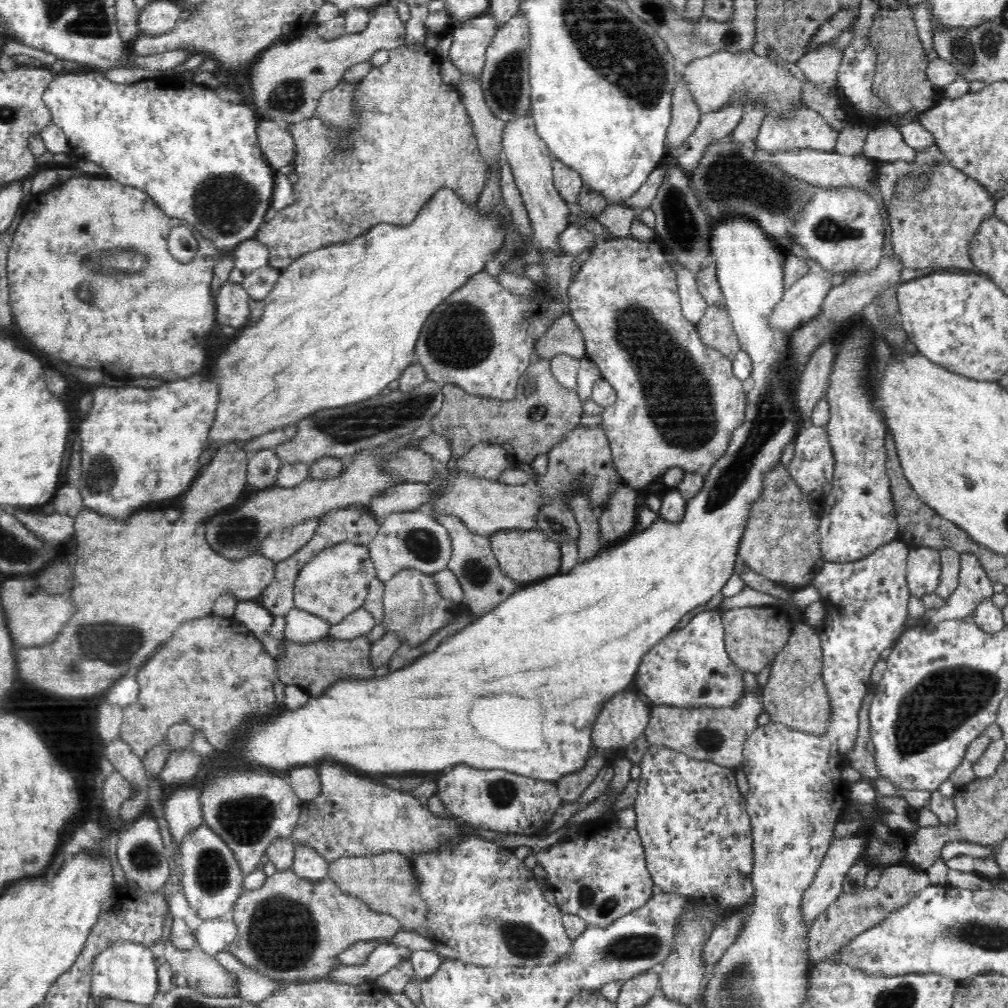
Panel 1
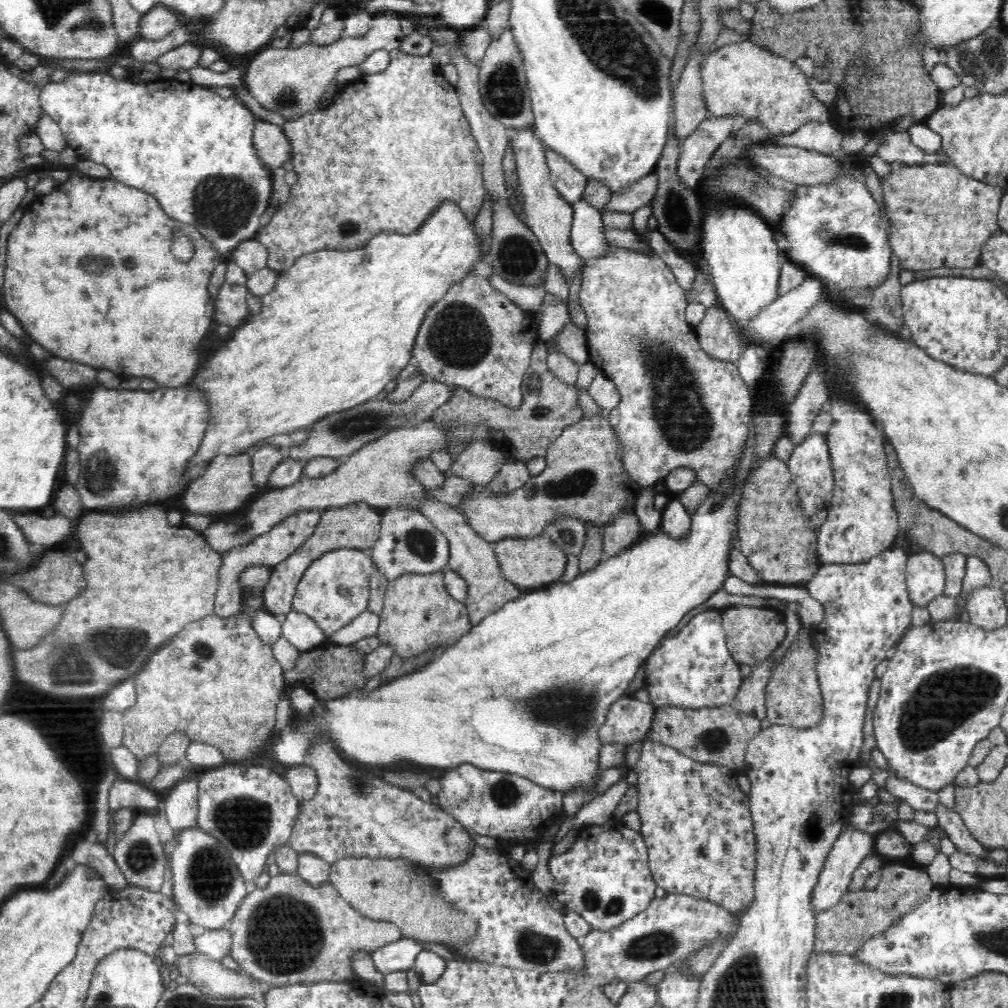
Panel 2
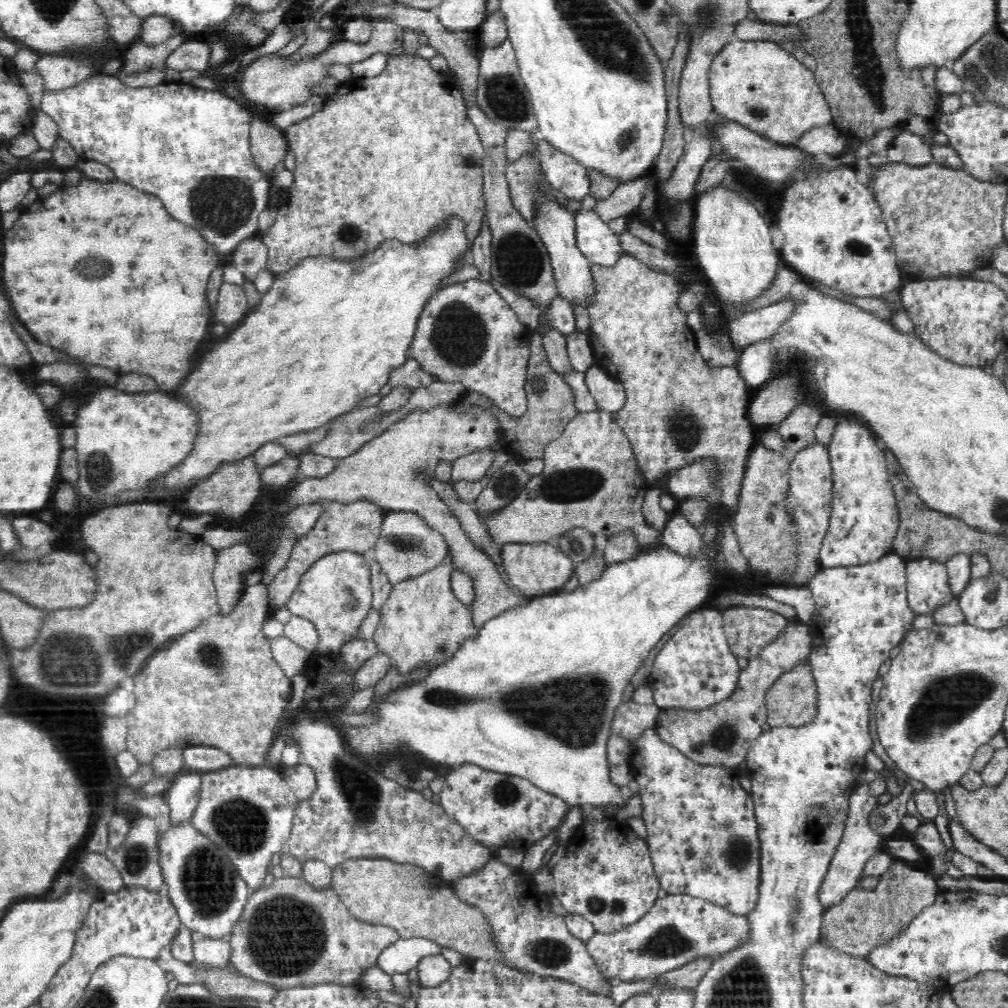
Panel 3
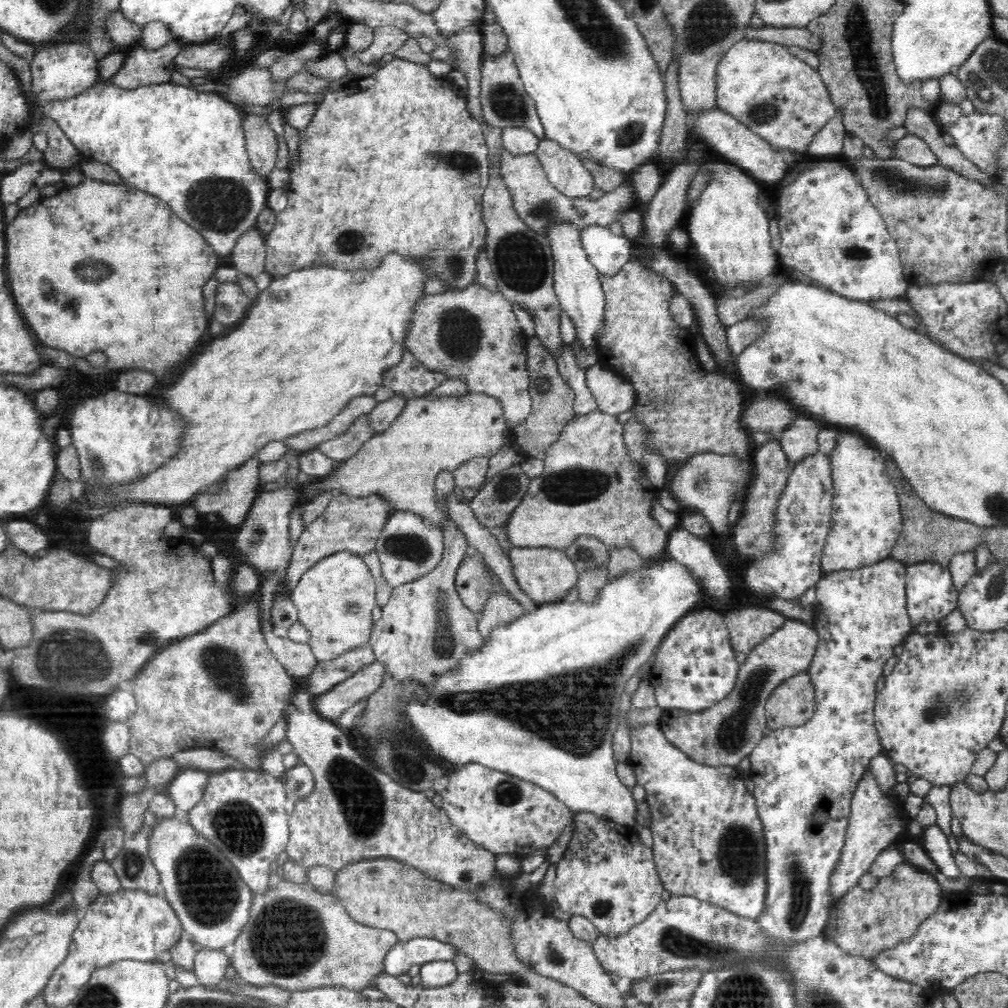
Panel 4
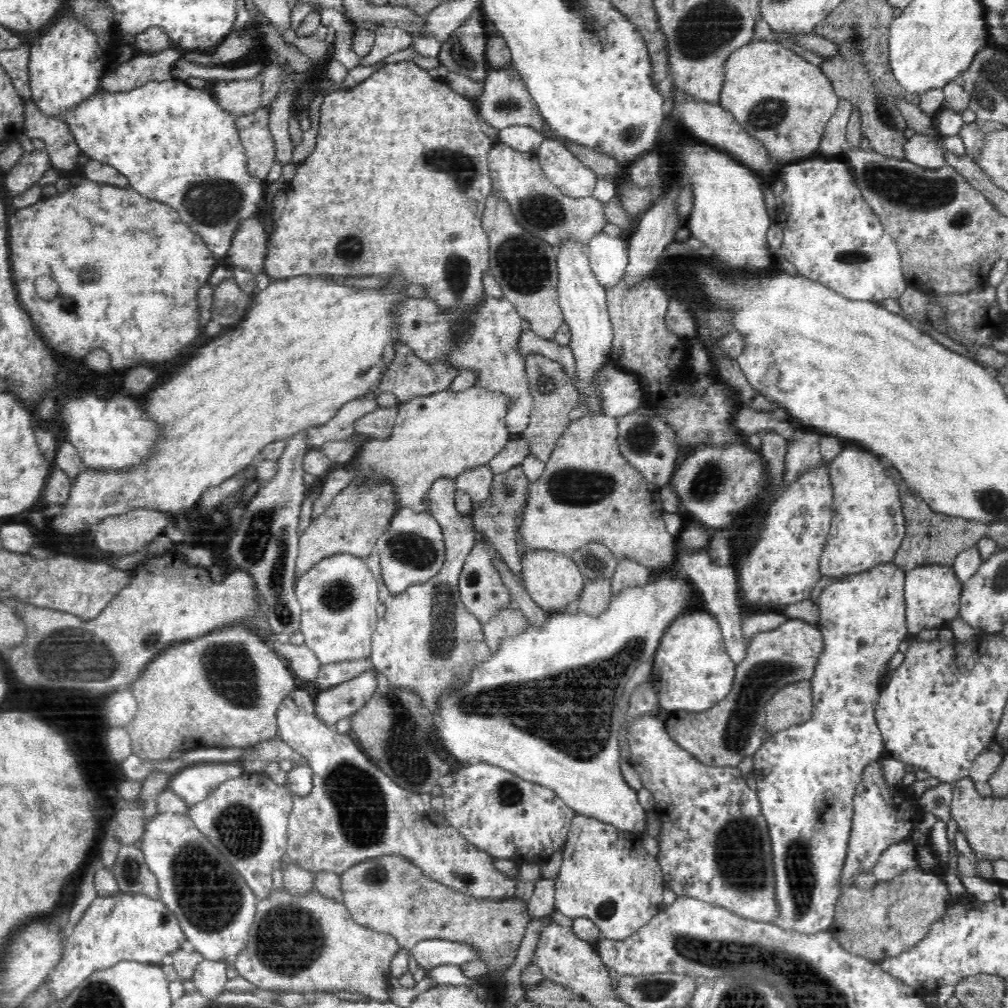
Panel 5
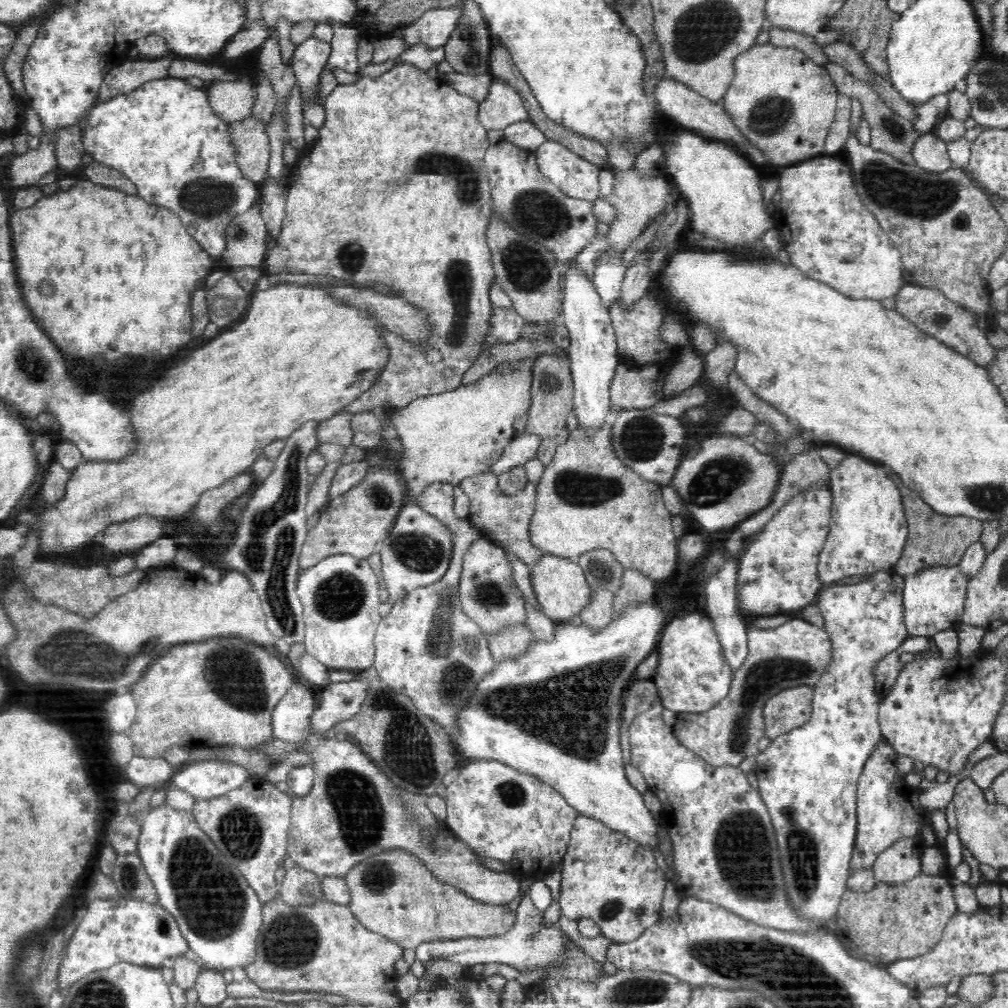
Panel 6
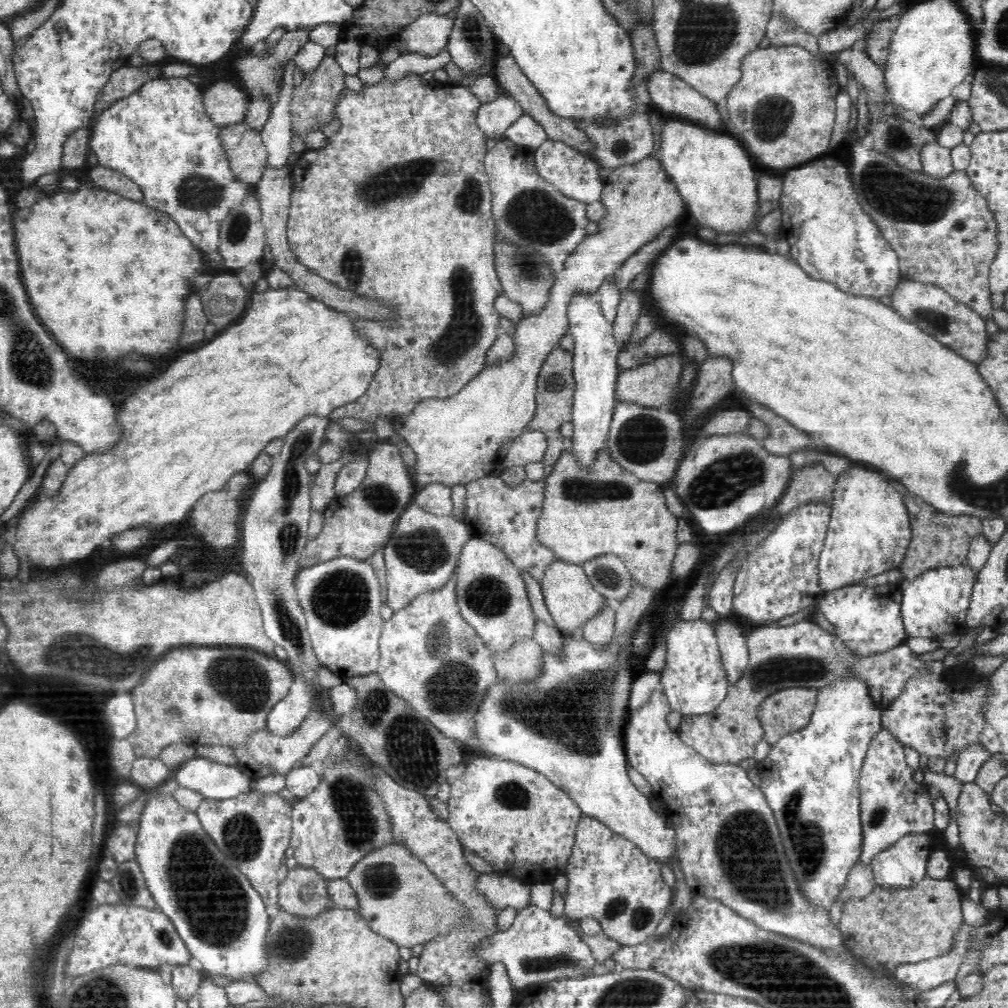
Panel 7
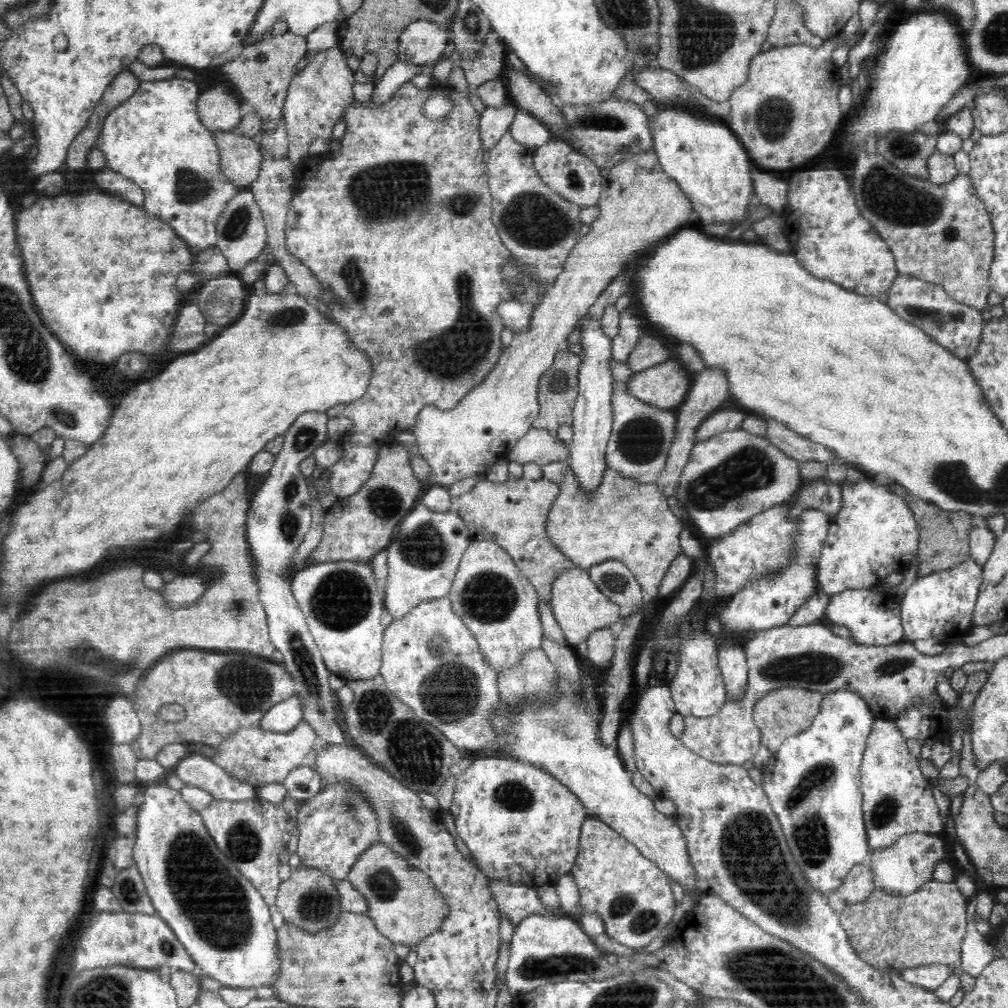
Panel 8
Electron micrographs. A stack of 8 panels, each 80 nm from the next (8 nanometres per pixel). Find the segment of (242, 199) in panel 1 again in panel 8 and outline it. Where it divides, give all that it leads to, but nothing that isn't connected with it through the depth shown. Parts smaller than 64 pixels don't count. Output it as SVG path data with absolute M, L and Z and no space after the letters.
M179 77L141 82L136 92L104 119L103 130L100 131L96 144L96 148L102 150L106 156L108 169L120 172L143 190L144 210L170 223L177 236L184 240L195 255L205 248L216 246L216 220L220 218L220 212L224 212L228 200L232 200L232 196L236 196L241 190L221 174L220 152L216 139L213 138L214 132L206 129L196 114L196 100L199 95L198 86L193 81Z

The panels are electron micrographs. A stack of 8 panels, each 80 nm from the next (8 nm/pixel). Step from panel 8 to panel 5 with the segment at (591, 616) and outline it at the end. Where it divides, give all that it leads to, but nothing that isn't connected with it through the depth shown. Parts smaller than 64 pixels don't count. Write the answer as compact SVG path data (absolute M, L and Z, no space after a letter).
M535 550L528 555L522 555L523 585L532 600L548 614L566 611L566 606L577 601L584 592L586 580L570 555L554 551Z

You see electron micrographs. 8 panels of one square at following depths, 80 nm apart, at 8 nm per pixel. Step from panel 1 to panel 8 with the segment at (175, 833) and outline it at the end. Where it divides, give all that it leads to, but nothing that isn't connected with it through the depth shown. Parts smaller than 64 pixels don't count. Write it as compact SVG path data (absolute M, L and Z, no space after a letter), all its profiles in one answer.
M193 751L177 764L176 776L186 785L206 789L215 800L239 801L258 798L254 786L229 776L211 758Z

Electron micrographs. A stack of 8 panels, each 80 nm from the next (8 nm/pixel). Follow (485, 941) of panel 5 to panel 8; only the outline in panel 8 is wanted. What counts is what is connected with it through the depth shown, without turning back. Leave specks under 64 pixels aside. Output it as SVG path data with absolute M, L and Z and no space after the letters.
M380 842L372 844L358 856L346 879L364 895L367 915L374 921L380 934L393 943L417 944L422 938L436 932L440 928L440 920L448 916L444 900L440 900L440 891L436 892L436 887L428 884L428 875L420 876L416 868L408 868L408 864L404 864L396 852Z

